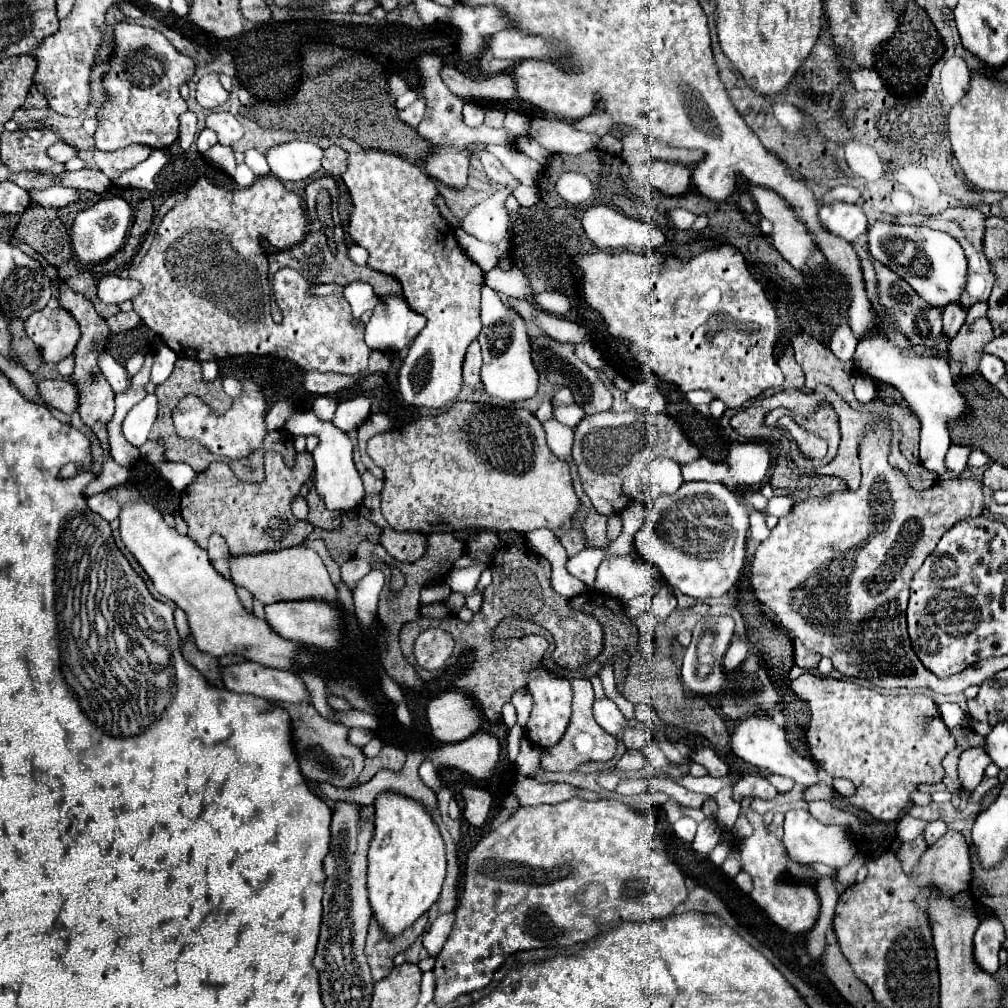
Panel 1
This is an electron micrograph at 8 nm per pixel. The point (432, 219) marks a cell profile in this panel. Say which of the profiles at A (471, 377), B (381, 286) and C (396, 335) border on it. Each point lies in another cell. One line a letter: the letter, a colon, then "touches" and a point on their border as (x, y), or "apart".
A: touches (463, 361)
B: touches (400, 284)
C: touches (418, 313)

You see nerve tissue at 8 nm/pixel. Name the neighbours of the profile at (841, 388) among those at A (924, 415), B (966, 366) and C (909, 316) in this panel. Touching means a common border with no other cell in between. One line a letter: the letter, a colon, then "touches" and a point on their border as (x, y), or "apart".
A: touches (855, 366)
B: apart
C: apart

